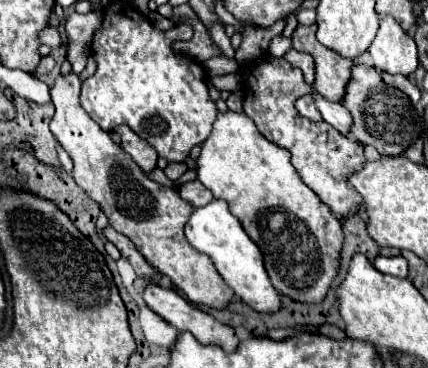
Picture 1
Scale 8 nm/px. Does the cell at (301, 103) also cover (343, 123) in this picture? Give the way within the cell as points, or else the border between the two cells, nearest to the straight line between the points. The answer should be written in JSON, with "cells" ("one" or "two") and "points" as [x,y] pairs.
{"cells":"two","points":[[309,95],[315,102],[316,108],[320,111],[323,120]]}

